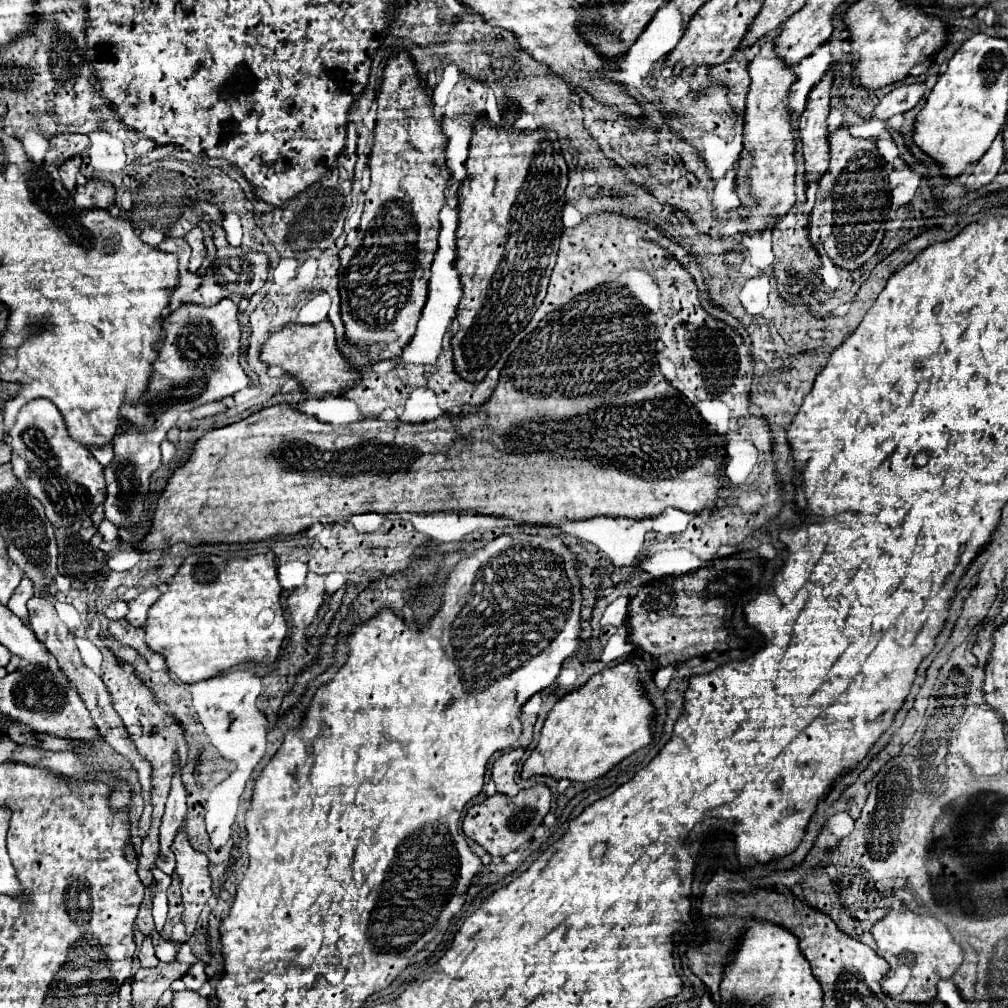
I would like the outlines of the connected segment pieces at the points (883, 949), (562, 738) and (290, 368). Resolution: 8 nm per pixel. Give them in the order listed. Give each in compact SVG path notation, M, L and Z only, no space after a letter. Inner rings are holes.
M908 908L890 910L882 920L878 920L872 926L872 936L878 944L878 954L886 958L890 964L890 970L898 970L900 966L906 966L910 970L910 978L902 992L892 996L900 1002L920 1002L928 1004L936 998L936 984L940 978L950 978L956 968L962 964L964 950L960 944L952 938L946 924L942 924L938 918L928 914L916 914Z
M620 662L614 668L606 668L594 674L586 684L562 696L554 708L548 712L548 718L542 726L542 734L538 746L532 750L528 760L522 766L522 778L530 778L536 774L548 774L554 778L568 778L578 782L590 782L602 774L606 774L620 760L650 744L652 732L650 726L654 722L656 708L646 696L646 688L638 678L638 666L632 662Z
M330 320L312 324L312 326L302 326L302 324L290 324L284 326L282 330L274 332L264 344L260 352L262 362L268 362L270 366L282 366L288 374L296 376L308 392L308 396L324 396L324 394L340 394L354 384L358 384L362 372L350 364L350 360L340 354L334 328Z

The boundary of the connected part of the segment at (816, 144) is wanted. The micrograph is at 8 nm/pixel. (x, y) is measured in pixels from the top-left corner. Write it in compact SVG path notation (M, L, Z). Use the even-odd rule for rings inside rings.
M834 68L826 70L822 80L814 86L808 96L806 112L802 112L800 140L804 144L804 160L806 160L806 182L818 180L828 168L828 124L826 118L830 114L830 92L834 86Z

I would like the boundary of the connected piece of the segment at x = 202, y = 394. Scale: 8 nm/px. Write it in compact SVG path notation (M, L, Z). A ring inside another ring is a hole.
M220 300L210 308L182 304L164 318L162 326L166 340L154 362L150 388L142 402L128 402L122 408L122 416L136 428L114 438L114 460L104 468L108 486L104 518L118 528L132 528L140 524L142 508L150 492L150 478L160 468L160 442L176 424L180 412L222 400L250 384L250 376L240 366L240 324L238 308L232 300Z

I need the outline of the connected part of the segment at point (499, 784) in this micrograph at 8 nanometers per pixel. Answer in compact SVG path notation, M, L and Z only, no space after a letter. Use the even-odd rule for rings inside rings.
M514 748L510 752L504 752L500 758L496 758L492 766L492 780L496 782L496 790L506 796L518 794L516 774L518 774L518 762L524 756L524 748Z

